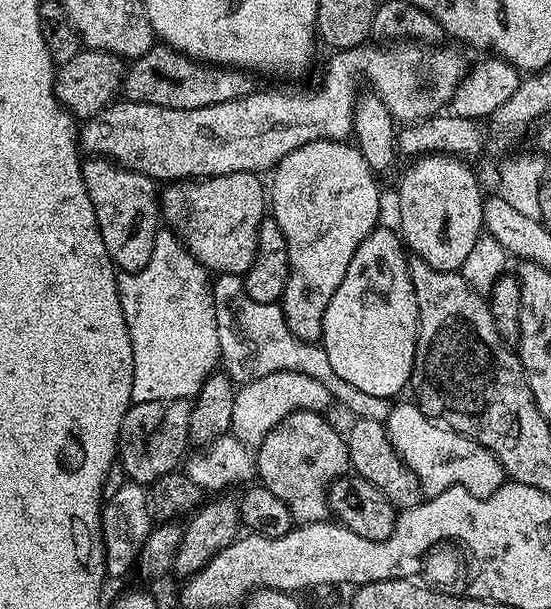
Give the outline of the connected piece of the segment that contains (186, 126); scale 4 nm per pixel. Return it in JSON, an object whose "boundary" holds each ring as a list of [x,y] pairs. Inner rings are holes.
{"boundary":[[[393,42],[388,46],[381,46],[385,48],[369,47],[348,48],[345,52],[334,51],[330,55],[333,57],[325,64],[325,73],[321,76],[321,85],[314,92],[261,92],[261,90],[255,90],[251,95],[244,96],[238,100],[219,102],[215,106],[203,106],[199,110],[171,110],[163,106],[151,106],[150,104],[142,104],[140,102],[115,102],[108,108],[105,108],[98,116],[92,116],[91,119],[84,121],[83,127],[79,132],[80,147],[86,153],[89,151],[89,154],[92,154],[94,157],[113,160],[123,168],[130,168],[132,172],[150,176],[155,182],[162,182],[161,180],[165,180],[164,182],[185,182],[190,178],[216,178],[218,176],[230,176],[236,172],[265,174],[276,168],[284,156],[291,154],[291,150],[295,150],[307,142],[315,142],[316,140],[339,140],[345,142],[350,139],[353,131],[353,104],[359,95],[357,76],[362,76],[369,83],[366,85],[377,93],[378,98],[383,101],[387,106],[387,110],[392,114],[394,121],[400,122],[405,126],[418,124],[420,120],[430,120],[433,116],[444,113],[452,105],[453,97],[457,94],[457,87],[461,84],[461,80],[465,77],[467,71],[465,56],[459,49],[445,48],[446,46],[437,47],[420,42]]]}

